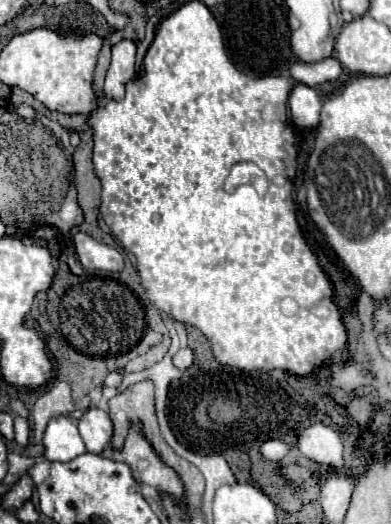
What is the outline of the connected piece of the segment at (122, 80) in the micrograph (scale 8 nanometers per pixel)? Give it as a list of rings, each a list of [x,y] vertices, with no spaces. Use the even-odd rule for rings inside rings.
[[[121,40],[111,48],[111,64],[105,76],[105,94],[121,100],[125,96],[125,84],[135,76],[135,44],[131,40]]]

